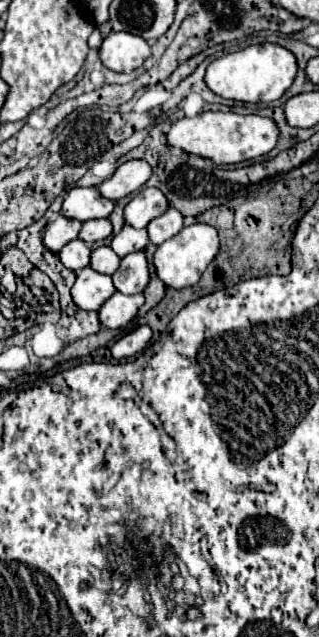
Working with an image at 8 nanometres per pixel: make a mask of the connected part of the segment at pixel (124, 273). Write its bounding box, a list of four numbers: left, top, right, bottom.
[113,251,149,295]

